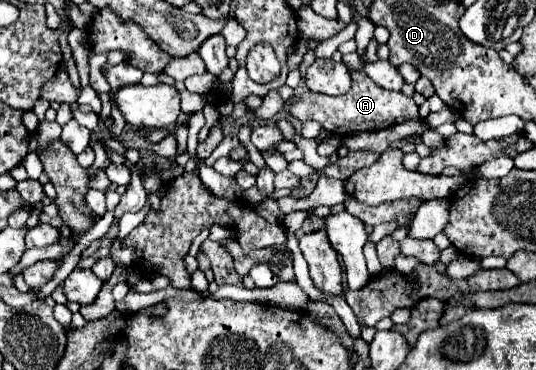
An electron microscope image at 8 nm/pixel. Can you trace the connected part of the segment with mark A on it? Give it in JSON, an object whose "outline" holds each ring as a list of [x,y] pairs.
{"outline":[[[351,70],[351,74],[353,74],[353,86],[347,94],[341,96],[327,96],[317,92],[299,94],[293,100],[293,104],[287,106],[289,114],[295,116],[299,122],[317,120],[329,134],[339,138],[365,130],[391,128],[393,124],[401,124],[407,120],[419,120],[419,106],[413,102],[413,98],[407,98],[401,92],[387,92],[379,88],[365,72]]]}

